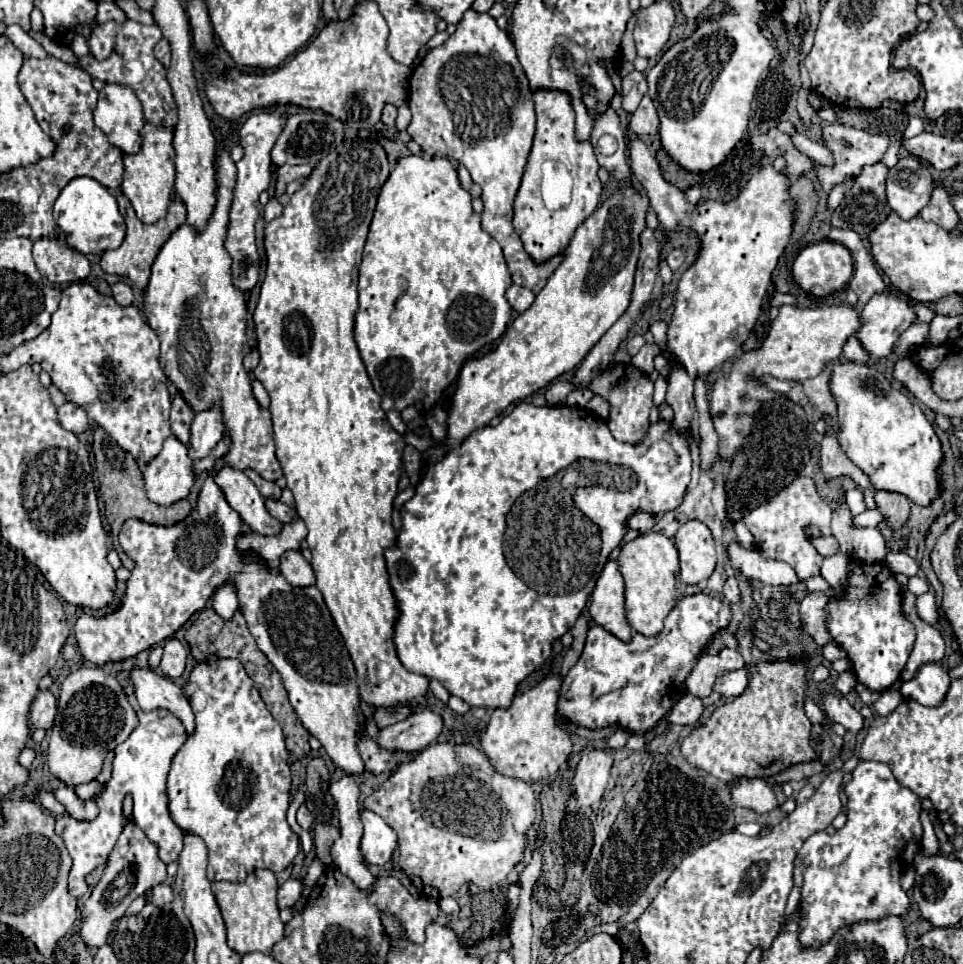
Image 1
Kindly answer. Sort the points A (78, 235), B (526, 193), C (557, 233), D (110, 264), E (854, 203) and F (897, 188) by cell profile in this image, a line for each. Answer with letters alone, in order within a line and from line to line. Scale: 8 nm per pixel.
A
B C
D
E
F

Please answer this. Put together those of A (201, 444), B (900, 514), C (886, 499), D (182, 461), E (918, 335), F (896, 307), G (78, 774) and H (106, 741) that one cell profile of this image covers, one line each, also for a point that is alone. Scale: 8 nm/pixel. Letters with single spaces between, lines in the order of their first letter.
A
B C
D
E
F
G H

